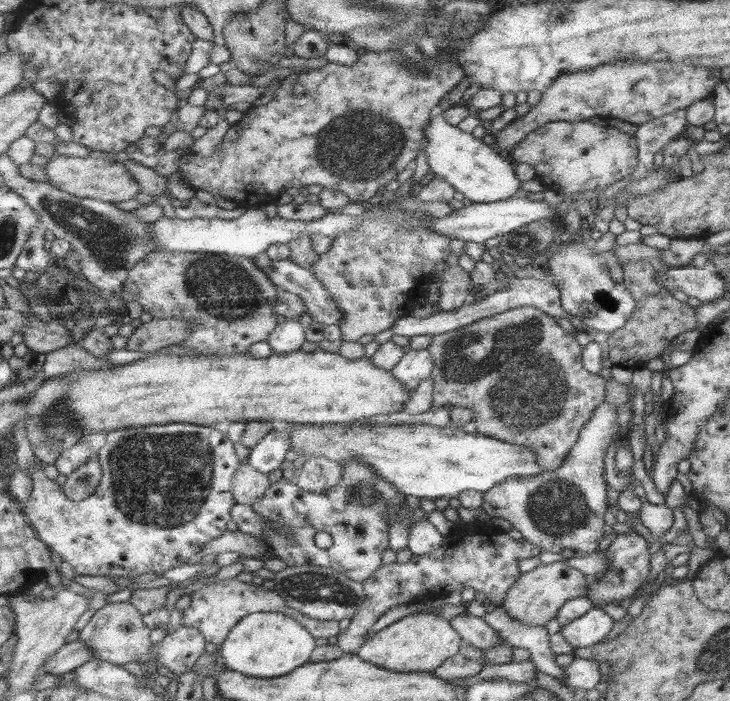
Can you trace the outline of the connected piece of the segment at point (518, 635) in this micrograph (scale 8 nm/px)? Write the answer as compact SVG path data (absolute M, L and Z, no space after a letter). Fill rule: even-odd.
M497 606L492 612L485 613L479 618L479 623L483 625L488 632L497 632L498 636L513 649L525 649L529 653L529 661L533 667L540 673L555 679L561 679L564 676L564 670L554 662L554 653L550 650L549 634L544 626L530 626L522 624L513 617L507 615L503 607Z

